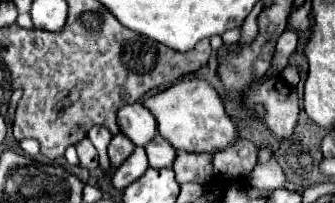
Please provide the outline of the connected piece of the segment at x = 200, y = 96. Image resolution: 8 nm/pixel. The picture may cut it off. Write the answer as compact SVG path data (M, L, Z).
M206 80L176 82L168 90L148 98L144 104L156 116L158 132L174 148L184 152L210 152L214 148L226 148L236 134L236 126L226 114L222 98Z

